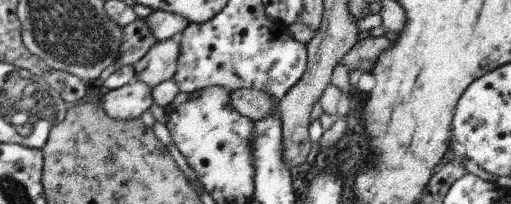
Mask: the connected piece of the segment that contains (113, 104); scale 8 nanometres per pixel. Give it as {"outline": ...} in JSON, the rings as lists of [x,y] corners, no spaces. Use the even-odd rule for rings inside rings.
{"outline":[[[133,79],[123,87],[109,90],[100,105],[113,119],[132,120],[139,118],[154,104],[151,91],[146,83]]]}

